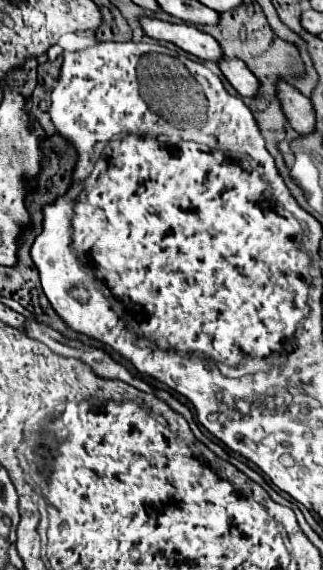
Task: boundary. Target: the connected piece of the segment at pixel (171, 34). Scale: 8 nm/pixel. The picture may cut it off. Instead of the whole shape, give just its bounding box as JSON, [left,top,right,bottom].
[138,17,222,61]

